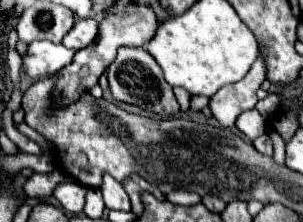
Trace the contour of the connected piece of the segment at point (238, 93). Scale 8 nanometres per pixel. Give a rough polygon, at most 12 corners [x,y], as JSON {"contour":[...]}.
{"contour":[[264,59],[248,75],[210,97],[220,125],[256,107],[256,91],[266,79]]}

